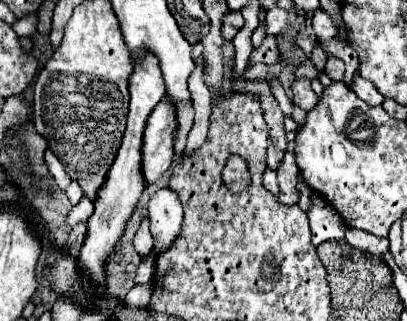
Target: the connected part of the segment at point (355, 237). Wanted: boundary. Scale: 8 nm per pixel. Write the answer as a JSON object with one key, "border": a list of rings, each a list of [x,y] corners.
{"border":[[[348,229],[346,231],[346,241],[360,249],[360,251],[368,251],[372,255],[382,255],[390,251],[390,239],[388,237],[376,237],[372,233],[360,231],[360,229]]]}

